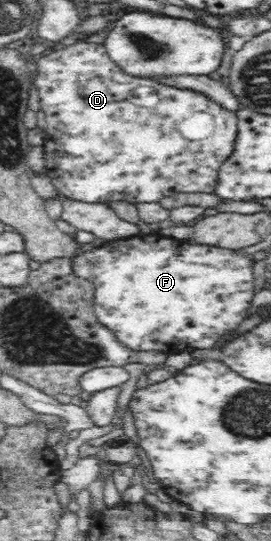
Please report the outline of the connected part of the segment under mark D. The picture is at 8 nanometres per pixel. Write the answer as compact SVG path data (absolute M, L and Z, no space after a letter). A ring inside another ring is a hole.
M79 42L57 51L52 51L46 56L40 57L33 66L35 71L34 83L37 86L41 111L45 114L47 122L45 140L43 142L48 179L59 191L62 198L77 200L83 203L104 203L114 200L124 200L131 204L158 203L163 198L172 196L176 192L215 192L219 180L218 168L222 162L232 154L234 142L238 136L238 119L234 110L223 108L214 102L205 92L198 92L191 88L178 88L172 85L152 84L152 92L158 94L158 104L154 106L138 106L130 98L130 94L142 85L144 78L126 75L107 55L107 50L100 43Z

